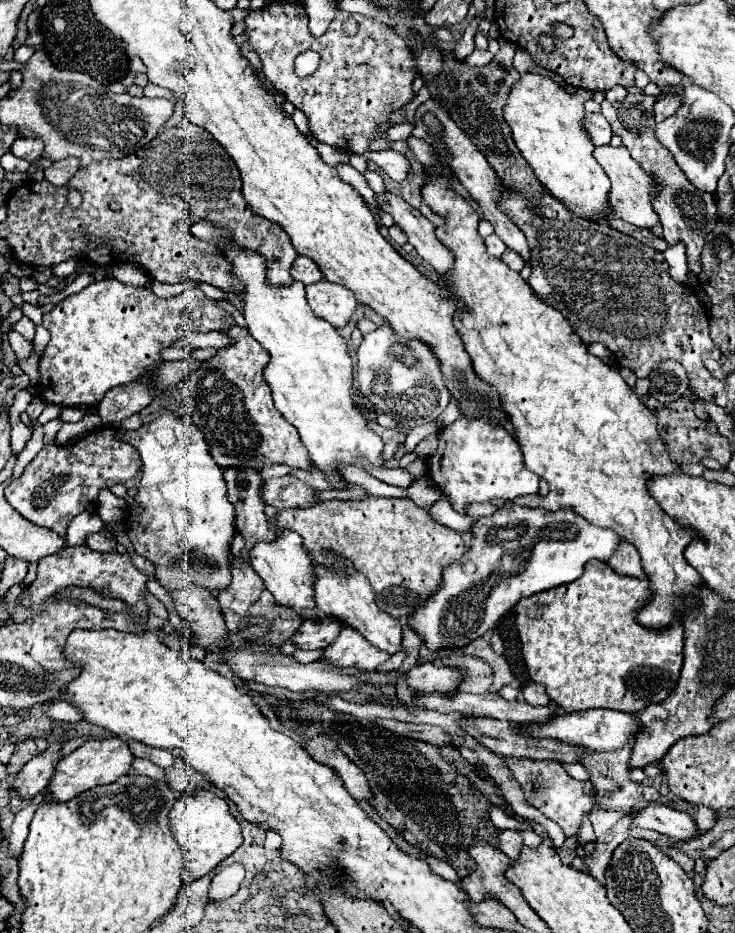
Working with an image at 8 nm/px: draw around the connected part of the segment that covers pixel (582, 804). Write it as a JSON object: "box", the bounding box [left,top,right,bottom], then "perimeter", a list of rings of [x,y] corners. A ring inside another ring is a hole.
{"box":[506,759,596,837],"perimeter":[[[506,759],[506,765],[510,767],[512,775],[520,783],[522,791],[526,793],[526,799],[530,805],[534,805],[538,811],[542,811],[548,819],[558,823],[566,837],[574,837],[578,833],[580,821],[584,815],[588,815],[596,801],[594,791],[588,781],[576,781],[572,779],[564,767],[558,761],[530,761],[530,759]]]}

